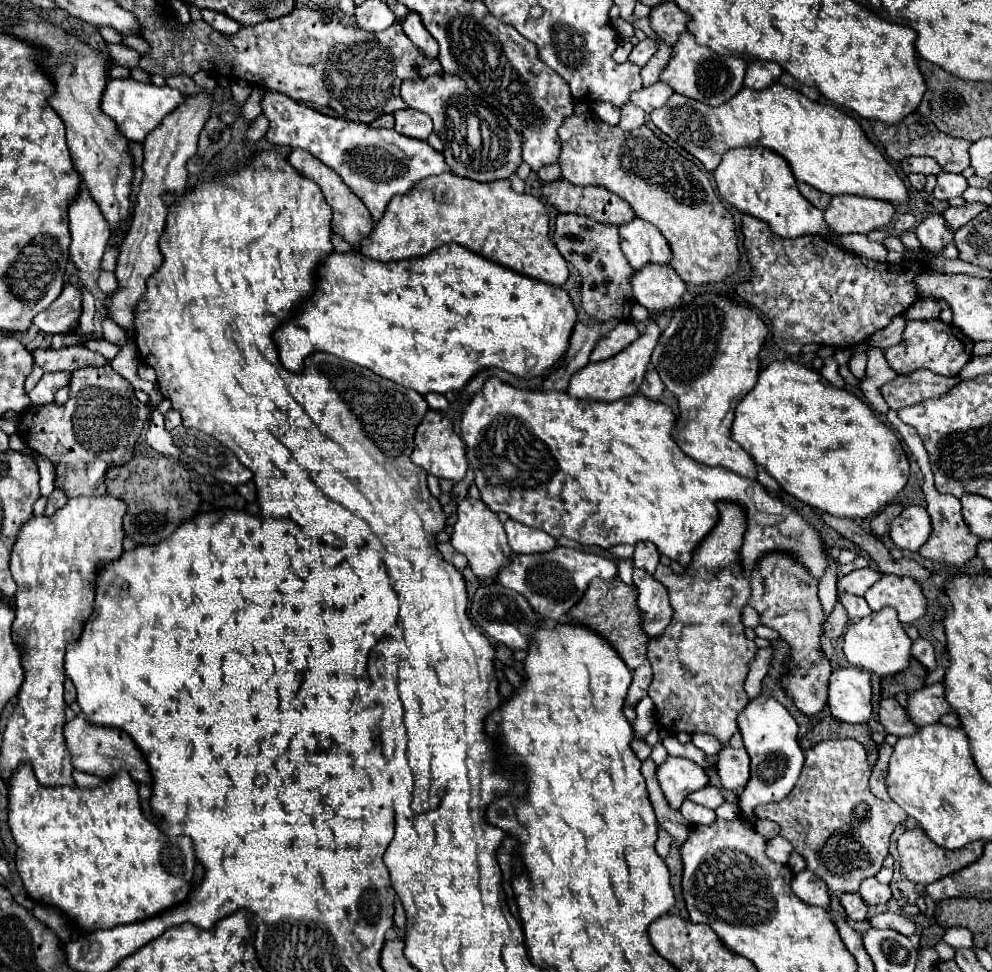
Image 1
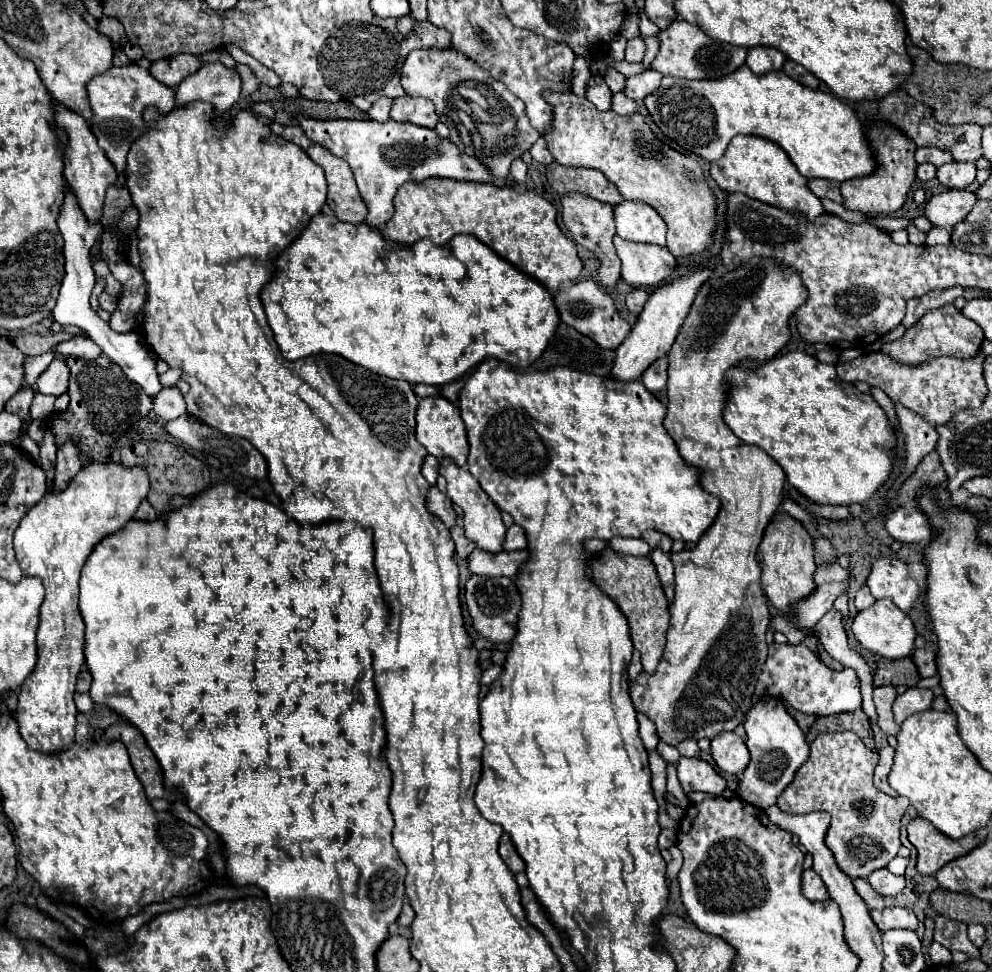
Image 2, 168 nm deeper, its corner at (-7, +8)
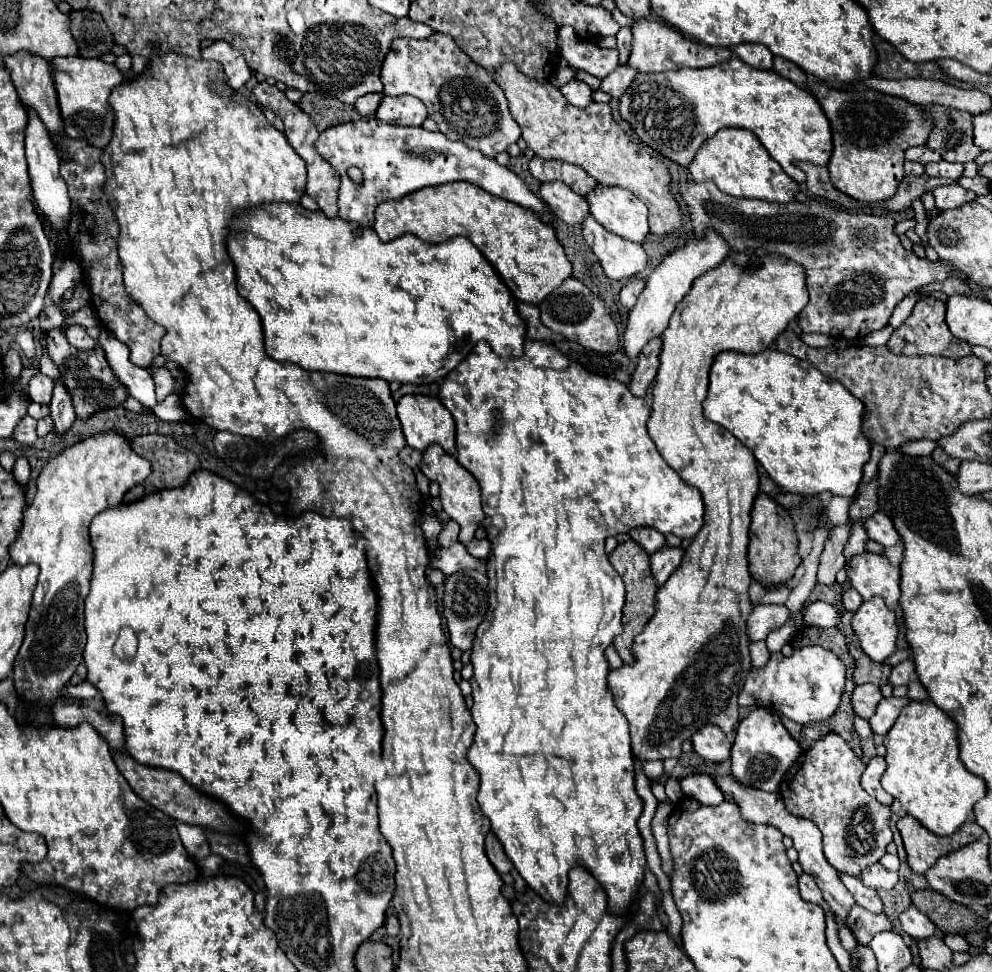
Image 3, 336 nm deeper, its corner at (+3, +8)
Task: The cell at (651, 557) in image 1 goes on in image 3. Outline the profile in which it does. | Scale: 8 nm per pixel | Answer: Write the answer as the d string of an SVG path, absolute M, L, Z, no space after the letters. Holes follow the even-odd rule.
M634 528L634 530L630 530L630 538L634 542L638 542L648 554L652 554L652 552L660 550L662 546L666 546L664 534L660 534L654 528Z

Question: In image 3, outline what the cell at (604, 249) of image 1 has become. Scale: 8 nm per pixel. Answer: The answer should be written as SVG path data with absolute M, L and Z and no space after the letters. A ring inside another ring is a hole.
M562 182L542 184L540 194L542 194L542 200L550 206L550 210L554 210L556 218L562 220L566 226L580 228L584 218L590 216L588 200L576 194L574 190L570 190Z

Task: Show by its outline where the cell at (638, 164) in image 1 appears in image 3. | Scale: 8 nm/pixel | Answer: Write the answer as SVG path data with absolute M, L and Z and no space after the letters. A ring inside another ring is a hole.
M504 64L496 74L492 74L492 78L504 90L510 102L510 112L522 128L522 138L536 156L578 164L596 178L600 186L630 190L648 206L652 234L662 236L682 228L682 212L672 194L672 174L668 166L622 130L608 104L592 102L590 108L574 108L556 86L550 82L540 84L538 80L524 76L514 68L514 64Z

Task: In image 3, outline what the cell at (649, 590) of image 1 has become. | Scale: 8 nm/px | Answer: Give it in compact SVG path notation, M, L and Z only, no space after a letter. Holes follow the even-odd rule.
M664 546L658 552L650 554L650 570L652 570L652 576L654 576L658 588L678 568L678 564L682 560L682 554L684 554L682 548L670 548L670 546Z

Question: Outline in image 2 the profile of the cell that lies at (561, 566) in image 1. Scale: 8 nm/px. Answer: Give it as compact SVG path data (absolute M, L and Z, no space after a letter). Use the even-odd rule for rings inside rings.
M474 550L472 556L468 556L468 570L472 574L482 574L482 576L506 576L506 578L516 578L520 564L526 562L528 552L526 550L516 550L516 552L496 552L488 554L482 550Z

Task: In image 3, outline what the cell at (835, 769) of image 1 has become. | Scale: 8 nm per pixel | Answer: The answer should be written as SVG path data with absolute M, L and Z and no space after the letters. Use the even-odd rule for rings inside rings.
M830 732L824 738L820 738L818 742L814 742L810 752L804 752L798 758L780 782L780 794L784 798L786 810L794 816L814 820L814 824L824 834L822 846L824 846L826 860L838 872L852 874L852 876L858 876L864 868L868 868L870 864L876 864L886 854L886 846L892 842L890 806L880 804L878 800L874 800L860 788L860 776L862 776L864 768L866 768L866 764L852 752L848 742L842 736Z

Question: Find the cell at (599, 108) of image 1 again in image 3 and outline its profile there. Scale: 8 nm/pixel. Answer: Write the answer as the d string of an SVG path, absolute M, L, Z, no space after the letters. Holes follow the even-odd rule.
M570 80L566 86L560 88L566 100L578 108L586 108L592 104L592 88L582 80Z

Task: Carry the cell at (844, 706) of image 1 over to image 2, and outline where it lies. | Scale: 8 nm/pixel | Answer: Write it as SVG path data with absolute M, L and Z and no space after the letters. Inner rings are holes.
M772 644L768 650L768 660L762 666L762 674L756 684L756 696L772 696L778 700L786 700L794 710L814 716L832 716L840 712L854 712L862 706L858 676L852 668L844 668L840 672L830 670L820 658L806 648L804 644Z

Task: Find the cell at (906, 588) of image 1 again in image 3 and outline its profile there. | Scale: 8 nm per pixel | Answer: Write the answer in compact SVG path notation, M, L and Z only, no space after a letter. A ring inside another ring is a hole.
M862 552L850 560L848 578L852 588L860 592L864 600L882 596L886 606L898 604L900 598L900 570L894 568L884 554Z

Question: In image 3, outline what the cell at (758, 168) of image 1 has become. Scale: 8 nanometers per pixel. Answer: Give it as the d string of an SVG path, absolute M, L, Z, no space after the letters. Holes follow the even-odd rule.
M726 128L716 132L714 138L702 144L688 170L696 182L712 180L724 194L738 198L758 198L766 202L788 204L796 200L796 194L800 192L800 184L780 168L780 164L766 152L766 148L752 132L742 128Z

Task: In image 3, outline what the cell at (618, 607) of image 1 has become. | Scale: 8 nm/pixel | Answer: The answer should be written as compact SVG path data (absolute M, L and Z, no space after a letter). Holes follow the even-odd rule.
M628 540L624 544L618 544L616 550L610 554L610 564L616 568L616 572L622 576L624 586L626 586L626 604L624 604L624 632L620 636L614 638L614 646L618 650L618 654L622 656L622 660L626 664L634 664L634 654L632 654L632 644L634 644L634 636L638 636L642 632L642 628L646 626L646 622L650 620L650 616L654 614L654 596L658 592L654 578L650 574L650 564L648 564L648 554L634 542Z

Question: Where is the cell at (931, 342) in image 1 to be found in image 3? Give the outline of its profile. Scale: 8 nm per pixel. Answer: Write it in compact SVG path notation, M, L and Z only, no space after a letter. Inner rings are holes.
M924 296L916 302L912 314L906 318L906 322L894 330L892 338L888 340L888 348L890 352L898 354L898 356L922 356L922 354L936 354L936 356L948 356L948 358L964 358L970 356L970 344L958 340L956 336L952 336L952 332L946 326L944 320L946 314L946 304L936 300L934 296Z

